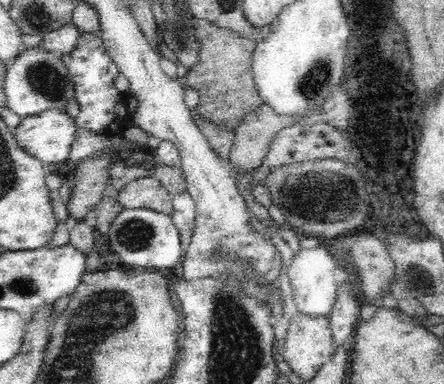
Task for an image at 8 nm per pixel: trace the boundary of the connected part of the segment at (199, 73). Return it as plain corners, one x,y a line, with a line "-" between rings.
194,18
191,24
197,28
195,36
201,40
201,61
187,70
186,84
199,89
201,104
199,113
214,123
236,129
242,117
263,104
259,88
254,82
252,70
255,39
246,39
227,29
215,27
204,19

